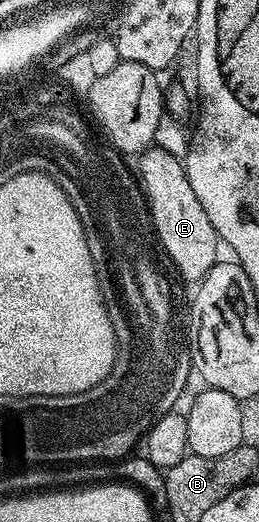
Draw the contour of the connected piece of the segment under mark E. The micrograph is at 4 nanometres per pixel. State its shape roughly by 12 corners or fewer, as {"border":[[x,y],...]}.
{"border":[[149,147],[138,180],[159,248],[198,283],[218,238],[181,158]]}

